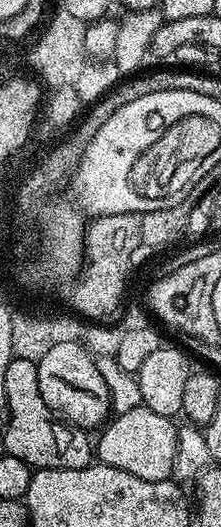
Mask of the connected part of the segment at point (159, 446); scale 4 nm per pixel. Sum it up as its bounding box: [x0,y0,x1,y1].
[96,404,179,479]

